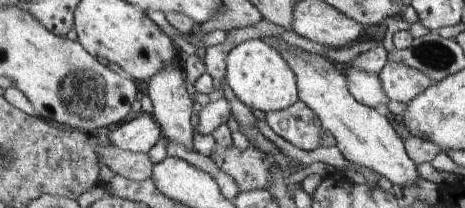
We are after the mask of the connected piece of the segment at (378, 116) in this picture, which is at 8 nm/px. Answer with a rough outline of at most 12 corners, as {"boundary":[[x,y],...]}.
{"boundary":[[262,34],[300,100],[354,166],[397,191],[419,178],[382,110],[352,97],[340,66]]}

